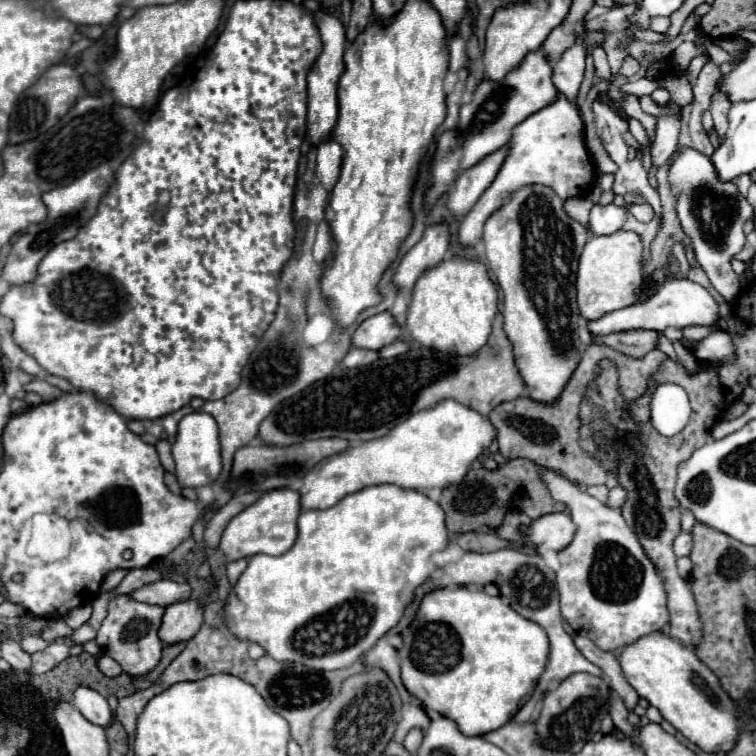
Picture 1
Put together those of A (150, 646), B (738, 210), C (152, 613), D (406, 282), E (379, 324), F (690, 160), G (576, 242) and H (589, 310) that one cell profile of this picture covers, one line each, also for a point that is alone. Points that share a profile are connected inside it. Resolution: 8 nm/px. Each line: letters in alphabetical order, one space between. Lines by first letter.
A C
B F
D
E
G
H

